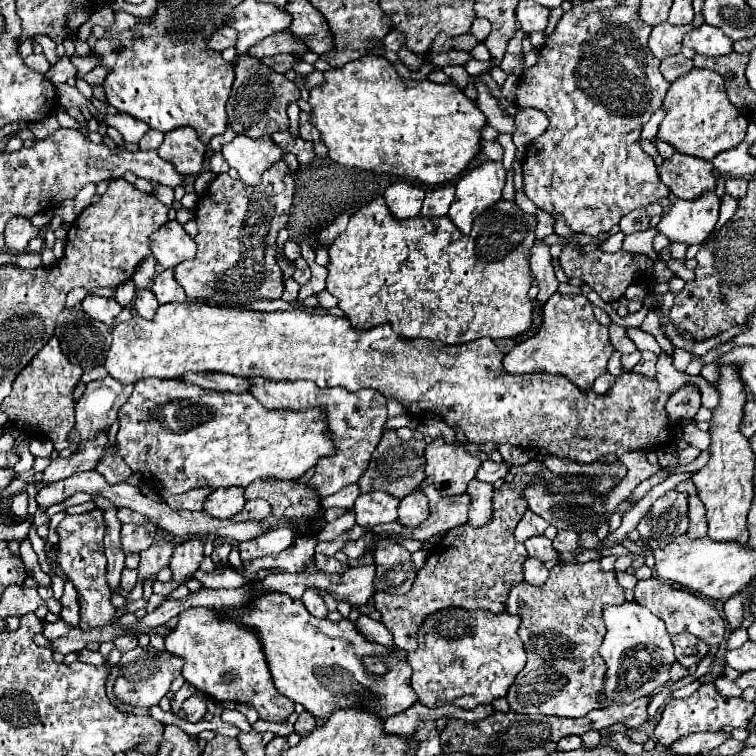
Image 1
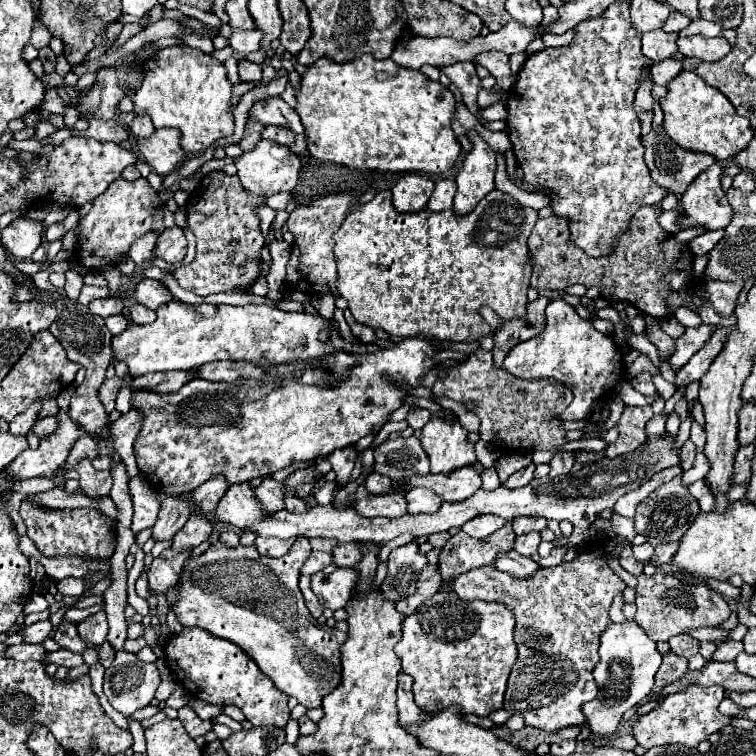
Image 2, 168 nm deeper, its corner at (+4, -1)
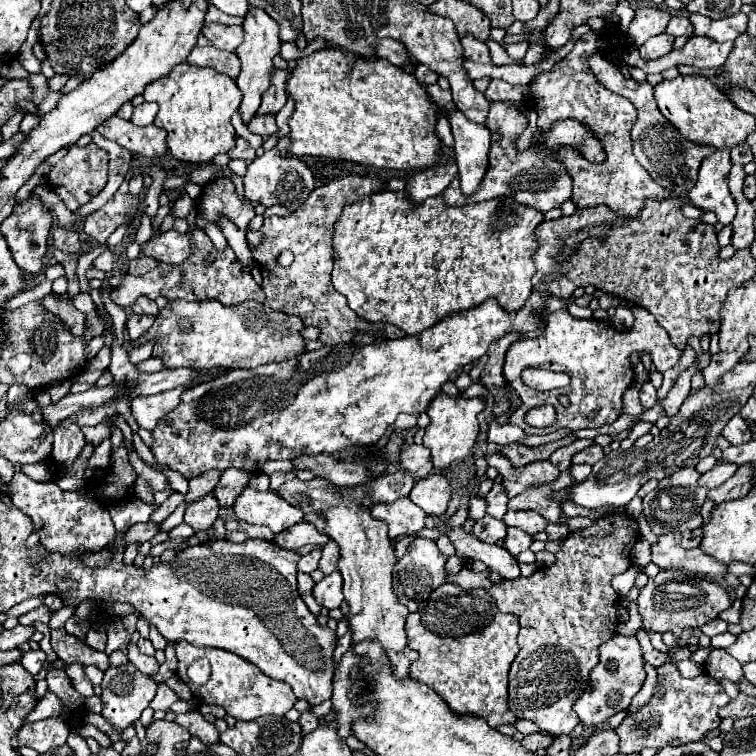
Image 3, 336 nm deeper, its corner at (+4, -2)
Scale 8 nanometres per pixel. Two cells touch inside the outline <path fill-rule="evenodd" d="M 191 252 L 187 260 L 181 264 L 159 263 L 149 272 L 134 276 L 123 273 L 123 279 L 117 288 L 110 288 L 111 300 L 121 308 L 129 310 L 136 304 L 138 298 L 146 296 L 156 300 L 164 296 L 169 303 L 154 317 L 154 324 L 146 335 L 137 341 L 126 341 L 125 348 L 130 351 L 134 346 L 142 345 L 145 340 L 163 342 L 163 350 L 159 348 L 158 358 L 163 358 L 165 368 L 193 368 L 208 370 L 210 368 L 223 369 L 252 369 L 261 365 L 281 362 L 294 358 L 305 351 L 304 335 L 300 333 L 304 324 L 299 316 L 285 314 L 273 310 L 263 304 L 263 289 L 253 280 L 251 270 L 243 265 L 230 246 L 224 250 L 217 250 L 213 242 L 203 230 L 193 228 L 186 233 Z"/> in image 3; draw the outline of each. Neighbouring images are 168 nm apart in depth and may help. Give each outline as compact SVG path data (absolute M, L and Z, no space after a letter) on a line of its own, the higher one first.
M199 228L188 230L186 236L191 252L184 263L159 263L141 276L123 273L123 279L119 286L110 288L111 300L126 310L129 310L133 304L136 304L138 298L143 296L151 300L164 296L169 301L217 299L226 305L240 304L245 301L264 302L263 289L253 280L252 269L241 263L230 246L224 250L217 250L209 236Z
M210 299L203 301L174 300L160 310L154 317L154 324L146 335L137 341L126 341L125 348L130 351L134 346L142 345L145 340L163 342L163 350L159 348L158 358L163 358L165 368L193 368L208 370L210 368L223 369L252 369L261 365L281 362L294 358L305 351L304 335L300 333L304 327L299 316L285 314L273 310L260 302L245 301L240 304L226 305L220 300Z

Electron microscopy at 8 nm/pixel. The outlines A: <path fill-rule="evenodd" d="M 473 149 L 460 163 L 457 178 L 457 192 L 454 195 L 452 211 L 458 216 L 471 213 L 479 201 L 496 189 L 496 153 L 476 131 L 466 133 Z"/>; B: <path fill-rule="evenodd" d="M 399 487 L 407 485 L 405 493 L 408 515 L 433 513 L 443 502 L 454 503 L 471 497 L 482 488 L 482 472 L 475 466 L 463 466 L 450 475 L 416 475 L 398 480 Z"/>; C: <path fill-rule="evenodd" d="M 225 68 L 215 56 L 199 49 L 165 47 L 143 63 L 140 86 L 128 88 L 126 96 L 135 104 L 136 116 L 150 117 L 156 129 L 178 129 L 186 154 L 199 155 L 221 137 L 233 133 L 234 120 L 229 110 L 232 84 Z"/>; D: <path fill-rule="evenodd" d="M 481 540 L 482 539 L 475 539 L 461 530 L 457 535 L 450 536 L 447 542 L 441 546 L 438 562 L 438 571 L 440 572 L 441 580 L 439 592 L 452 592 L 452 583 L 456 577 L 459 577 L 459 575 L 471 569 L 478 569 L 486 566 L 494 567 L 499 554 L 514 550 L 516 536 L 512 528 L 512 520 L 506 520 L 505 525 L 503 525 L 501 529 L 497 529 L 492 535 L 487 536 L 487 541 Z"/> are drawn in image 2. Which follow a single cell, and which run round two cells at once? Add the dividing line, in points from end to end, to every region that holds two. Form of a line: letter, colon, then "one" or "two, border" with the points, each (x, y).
A: one
B: two, border (407, 489), (415, 486), (424, 486), (430, 488), (443, 501)
C: one
D: one

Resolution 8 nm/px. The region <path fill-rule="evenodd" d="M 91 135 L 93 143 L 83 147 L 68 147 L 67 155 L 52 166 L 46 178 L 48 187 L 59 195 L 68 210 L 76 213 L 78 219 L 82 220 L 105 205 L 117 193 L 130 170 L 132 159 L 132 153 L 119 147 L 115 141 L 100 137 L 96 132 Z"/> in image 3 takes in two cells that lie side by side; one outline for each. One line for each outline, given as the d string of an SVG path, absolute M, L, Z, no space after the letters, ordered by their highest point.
M96 132L91 135L92 142L108 152L108 181L105 189L95 199L91 199L87 205L84 205L77 211L78 219L82 220L91 212L105 205L117 193L117 189L121 186L127 171L130 170L132 159L132 153L125 148L119 147L115 141L100 137Z
M95 143L83 147L73 145L68 149L67 155L52 166L46 183L59 195L68 210L77 213L105 189L108 181L108 152Z

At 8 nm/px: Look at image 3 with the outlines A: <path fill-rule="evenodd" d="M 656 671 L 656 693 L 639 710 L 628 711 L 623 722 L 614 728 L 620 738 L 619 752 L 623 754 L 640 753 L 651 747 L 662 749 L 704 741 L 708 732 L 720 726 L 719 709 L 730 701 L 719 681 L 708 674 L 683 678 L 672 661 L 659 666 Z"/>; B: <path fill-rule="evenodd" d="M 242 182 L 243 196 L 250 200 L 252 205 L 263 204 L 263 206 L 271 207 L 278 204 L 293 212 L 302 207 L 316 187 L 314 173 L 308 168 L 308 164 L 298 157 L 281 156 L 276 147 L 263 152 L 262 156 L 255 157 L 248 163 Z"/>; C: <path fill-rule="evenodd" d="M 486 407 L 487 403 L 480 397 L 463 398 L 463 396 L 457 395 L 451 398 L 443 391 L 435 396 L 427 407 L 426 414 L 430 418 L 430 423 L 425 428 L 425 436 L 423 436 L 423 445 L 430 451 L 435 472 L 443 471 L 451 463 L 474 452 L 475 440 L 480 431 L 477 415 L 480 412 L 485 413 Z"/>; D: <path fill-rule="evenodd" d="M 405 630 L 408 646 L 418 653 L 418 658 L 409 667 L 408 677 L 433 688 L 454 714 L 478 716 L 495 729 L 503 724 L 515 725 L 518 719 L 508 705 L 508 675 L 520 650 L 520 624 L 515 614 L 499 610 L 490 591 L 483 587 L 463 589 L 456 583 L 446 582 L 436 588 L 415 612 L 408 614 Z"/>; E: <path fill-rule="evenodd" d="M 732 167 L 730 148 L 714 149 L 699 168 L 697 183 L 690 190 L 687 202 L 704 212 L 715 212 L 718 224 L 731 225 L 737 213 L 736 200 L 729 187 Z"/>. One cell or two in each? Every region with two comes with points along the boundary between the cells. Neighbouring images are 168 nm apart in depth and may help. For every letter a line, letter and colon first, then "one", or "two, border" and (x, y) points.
A: one
B: one
C: one
D: one
E: one

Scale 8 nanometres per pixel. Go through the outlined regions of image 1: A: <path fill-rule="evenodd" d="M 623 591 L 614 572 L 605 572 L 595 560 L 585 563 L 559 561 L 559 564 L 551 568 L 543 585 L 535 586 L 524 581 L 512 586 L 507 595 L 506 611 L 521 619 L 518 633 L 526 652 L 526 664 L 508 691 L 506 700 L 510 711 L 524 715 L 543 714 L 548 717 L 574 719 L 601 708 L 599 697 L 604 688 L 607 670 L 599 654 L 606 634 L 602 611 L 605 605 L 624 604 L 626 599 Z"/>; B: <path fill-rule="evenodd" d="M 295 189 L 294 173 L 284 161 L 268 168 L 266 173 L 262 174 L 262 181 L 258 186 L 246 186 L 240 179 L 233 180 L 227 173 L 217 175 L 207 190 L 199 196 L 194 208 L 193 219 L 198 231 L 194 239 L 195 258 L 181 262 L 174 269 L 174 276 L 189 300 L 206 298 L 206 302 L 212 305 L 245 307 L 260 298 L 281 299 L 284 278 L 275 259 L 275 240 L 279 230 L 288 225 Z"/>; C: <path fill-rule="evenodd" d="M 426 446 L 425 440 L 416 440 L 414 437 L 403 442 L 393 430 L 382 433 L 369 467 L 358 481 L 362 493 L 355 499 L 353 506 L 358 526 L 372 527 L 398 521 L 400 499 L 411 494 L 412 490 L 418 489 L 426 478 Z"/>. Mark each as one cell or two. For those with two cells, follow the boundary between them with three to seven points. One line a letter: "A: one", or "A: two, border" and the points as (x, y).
A: one
B: one
C: two, border (362, 493), (382, 490), (399, 499)

